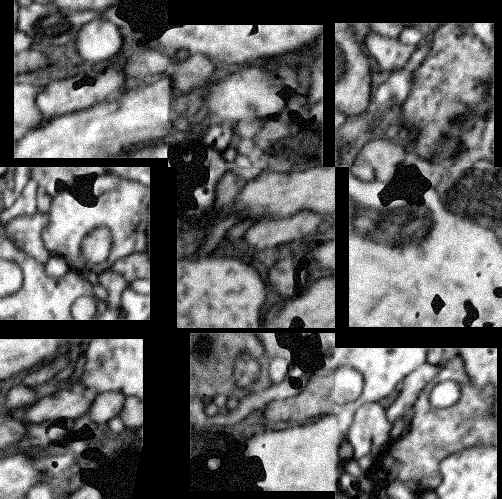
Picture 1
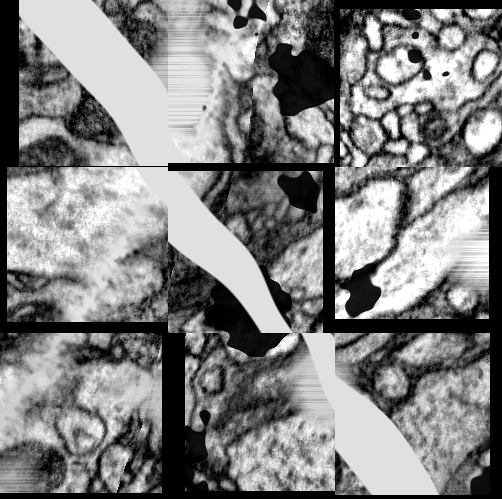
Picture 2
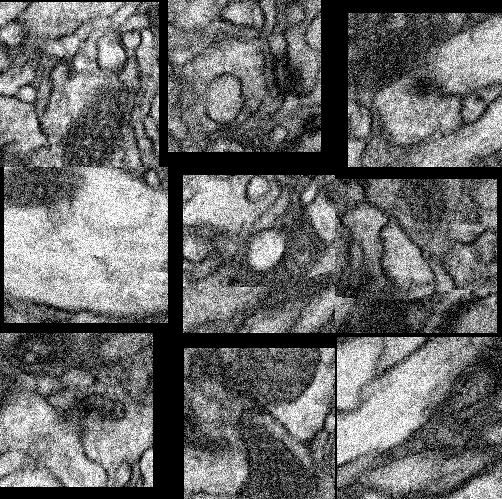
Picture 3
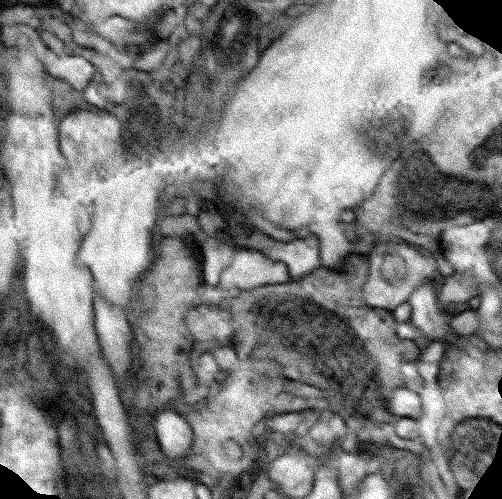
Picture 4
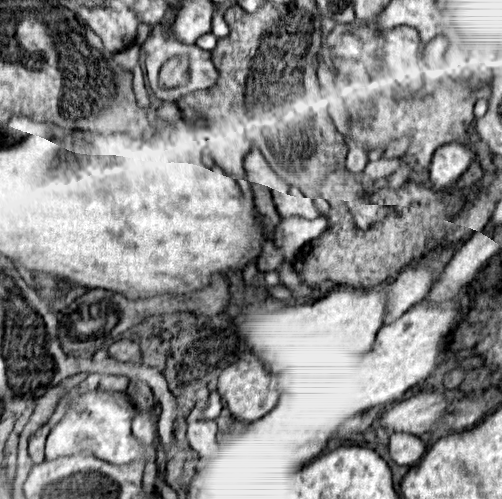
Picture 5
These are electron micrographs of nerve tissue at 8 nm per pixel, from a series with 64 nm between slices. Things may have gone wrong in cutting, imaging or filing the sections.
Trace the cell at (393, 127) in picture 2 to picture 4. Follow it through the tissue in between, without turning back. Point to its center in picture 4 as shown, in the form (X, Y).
(225, 357)

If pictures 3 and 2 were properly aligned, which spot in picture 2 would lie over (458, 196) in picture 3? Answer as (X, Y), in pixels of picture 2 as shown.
(365, 73)

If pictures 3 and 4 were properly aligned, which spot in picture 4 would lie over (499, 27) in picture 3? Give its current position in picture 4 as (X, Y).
(141, 258)

